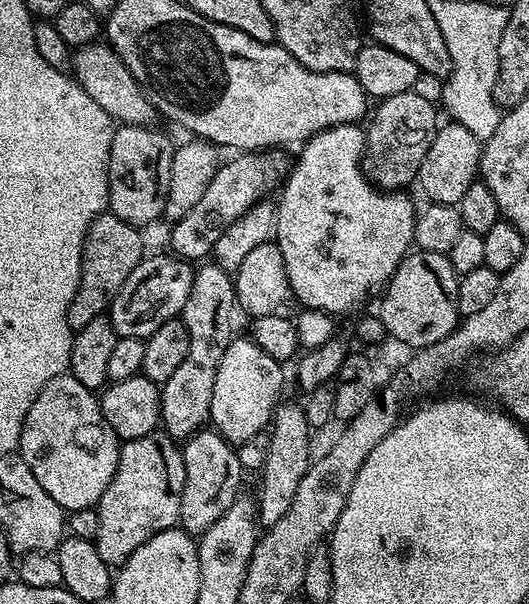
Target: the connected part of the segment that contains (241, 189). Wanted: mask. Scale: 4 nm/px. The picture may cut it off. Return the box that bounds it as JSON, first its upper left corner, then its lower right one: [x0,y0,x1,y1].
[171,150,288,262]

